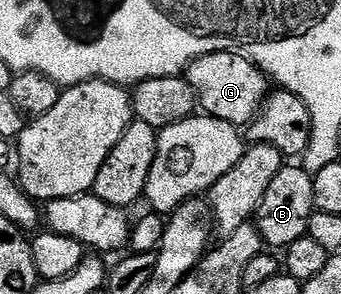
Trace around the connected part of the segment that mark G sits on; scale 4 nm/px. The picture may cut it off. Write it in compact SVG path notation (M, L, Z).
M209 53L198 57L190 64L184 76L203 114L239 127L249 126L268 96L266 74L248 58L235 53Z

